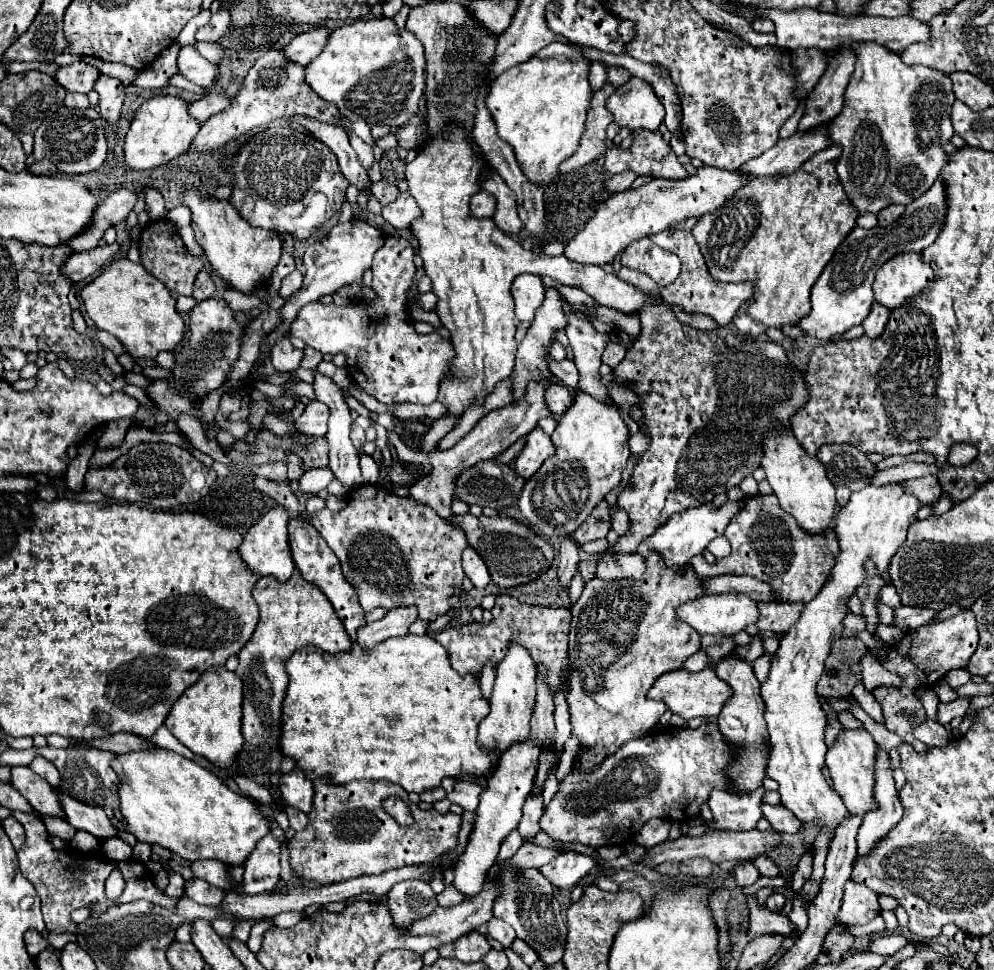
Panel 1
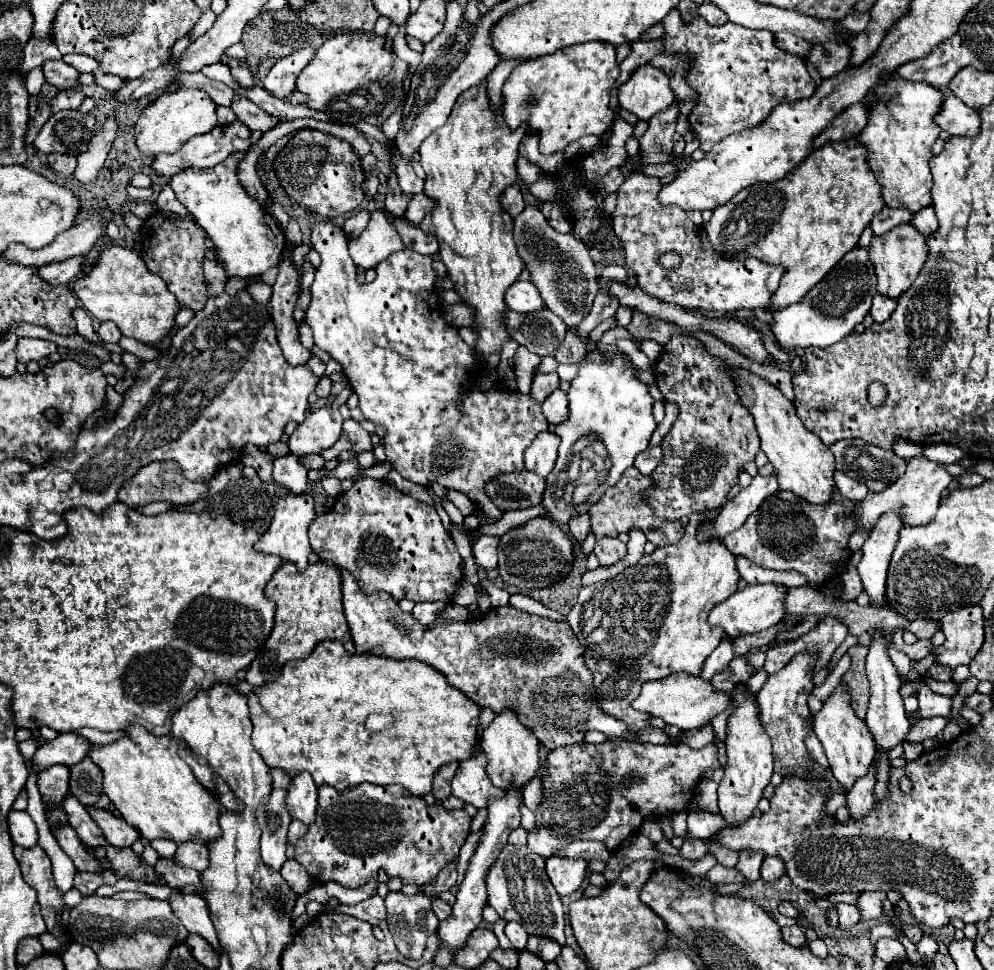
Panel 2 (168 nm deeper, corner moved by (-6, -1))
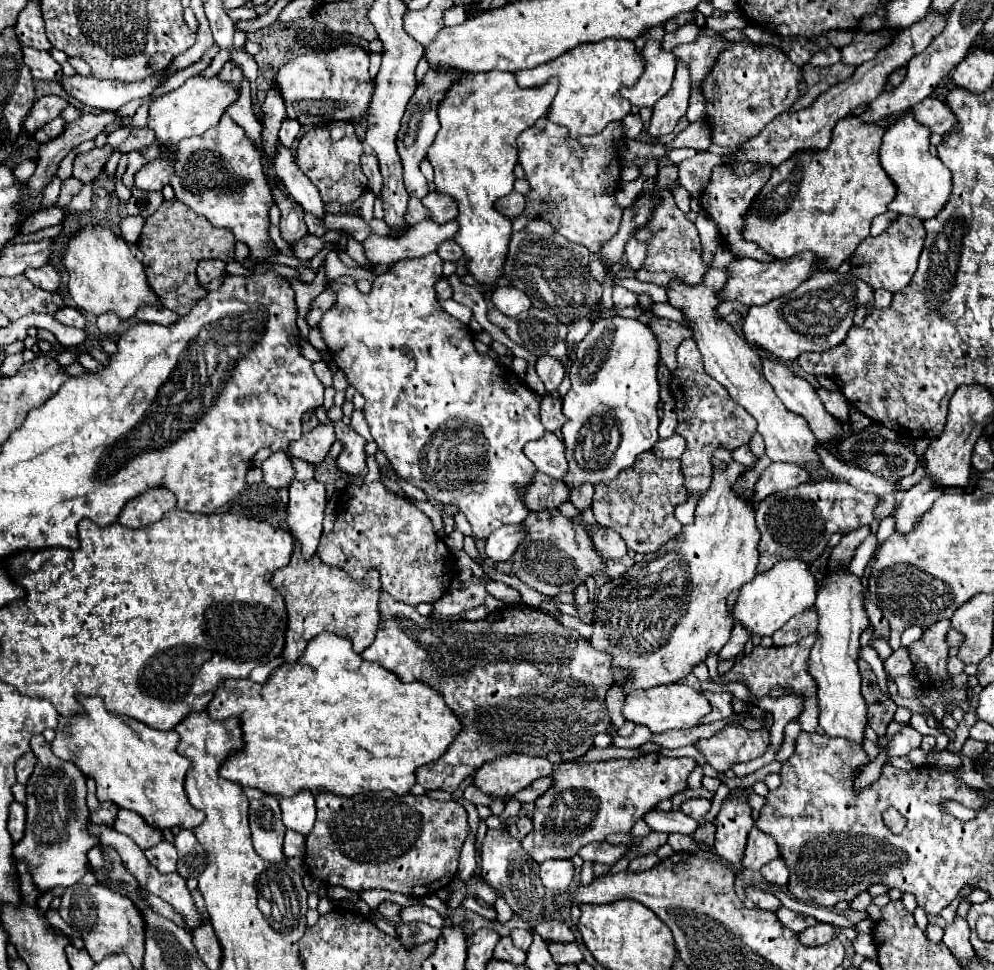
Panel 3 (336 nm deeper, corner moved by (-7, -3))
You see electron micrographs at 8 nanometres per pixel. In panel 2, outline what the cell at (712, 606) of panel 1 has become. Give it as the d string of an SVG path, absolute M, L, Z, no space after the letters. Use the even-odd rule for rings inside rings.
M763 583L763 585L747 585L743 591L735 591L729 599L717 603L709 613L711 625L721 625L729 637L751 635L777 625L785 617L783 601L787 597L787 587L779 583Z

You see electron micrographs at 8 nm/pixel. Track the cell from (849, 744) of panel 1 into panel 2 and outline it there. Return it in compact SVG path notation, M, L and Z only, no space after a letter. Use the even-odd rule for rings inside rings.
M839 683L829 695L829 699L823 701L823 709L813 715L813 731L825 747L825 755L829 759L833 777L841 787L849 789L849 785L853 785L853 781L857 781L857 777L863 777L865 769L869 769L875 757L875 741L865 721L857 719L857 715L853 713L849 705L849 693L843 683Z

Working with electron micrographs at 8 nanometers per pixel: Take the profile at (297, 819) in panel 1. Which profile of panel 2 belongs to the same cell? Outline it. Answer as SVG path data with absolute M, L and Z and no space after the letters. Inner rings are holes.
M293 821L291 825L289 825L289 833L287 833L287 841L291 843L291 845L295 845L295 841L303 835L307 831L307 825L301 825L301 821Z

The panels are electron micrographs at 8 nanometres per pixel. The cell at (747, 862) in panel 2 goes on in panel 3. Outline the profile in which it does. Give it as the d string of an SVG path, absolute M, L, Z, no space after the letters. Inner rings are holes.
M754 827L748 835L746 851L744 851L744 857L742 857L742 867L758 871L762 865L776 859L778 855L780 853L778 853L774 839L770 839L770 835L762 835L762 831L758 831Z

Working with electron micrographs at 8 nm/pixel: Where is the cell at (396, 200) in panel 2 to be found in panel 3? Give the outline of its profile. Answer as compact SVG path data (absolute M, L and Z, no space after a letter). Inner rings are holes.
M410 197L410 201L408 201L408 211L406 211L406 223L410 223L410 227L412 227L414 223L420 223L420 221L424 221L424 219L428 219L428 213L426 213L424 205L422 205L418 199Z

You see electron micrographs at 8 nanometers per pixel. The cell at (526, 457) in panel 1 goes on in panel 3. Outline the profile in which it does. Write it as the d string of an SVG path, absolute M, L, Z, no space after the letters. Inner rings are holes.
M544 433L542 439L530 441L524 447L524 455L534 463L540 473L546 473L554 479L560 479L568 467L564 457L564 443L554 433Z

